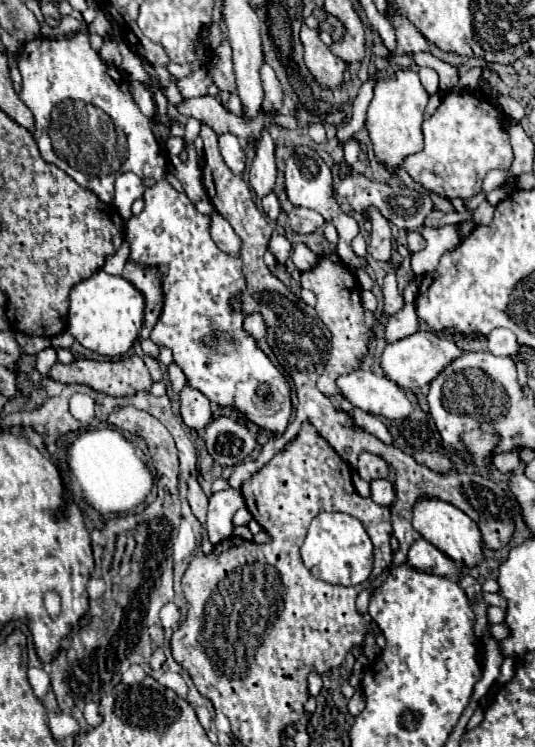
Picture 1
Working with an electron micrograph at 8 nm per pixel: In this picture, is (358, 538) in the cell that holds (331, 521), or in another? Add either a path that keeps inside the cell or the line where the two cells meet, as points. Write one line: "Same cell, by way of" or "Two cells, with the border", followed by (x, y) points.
Same cell, by way of (344, 531)

